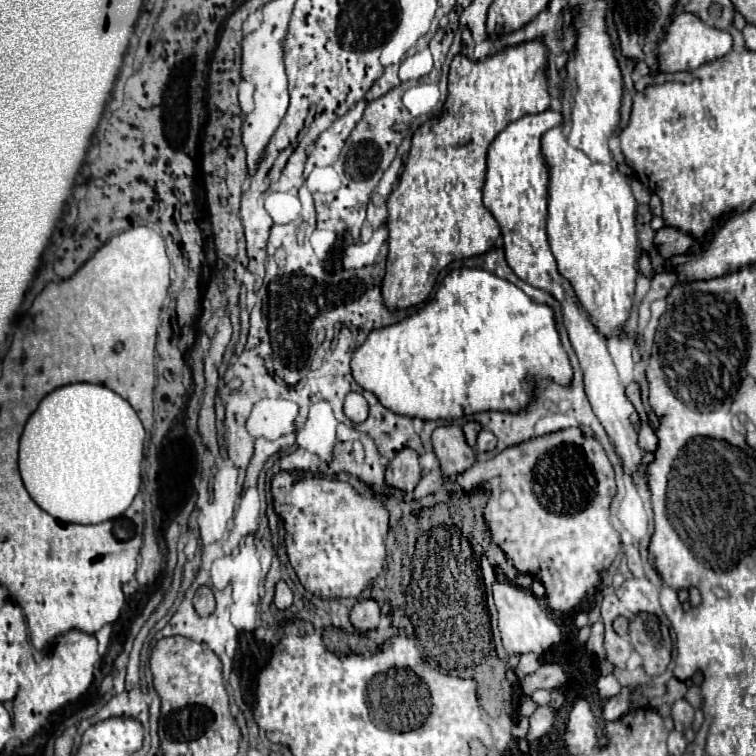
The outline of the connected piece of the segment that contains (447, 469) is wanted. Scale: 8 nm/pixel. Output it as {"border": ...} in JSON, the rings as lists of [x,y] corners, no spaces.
{"border":[[[456,424],[436,428],[432,434],[432,444],[446,476],[456,476],[474,464],[474,450],[466,442],[462,428]]]}

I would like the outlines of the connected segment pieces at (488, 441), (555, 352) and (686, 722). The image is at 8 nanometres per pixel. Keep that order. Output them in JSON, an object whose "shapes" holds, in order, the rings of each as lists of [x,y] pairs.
{"shapes":[[[[482,430],[478,434],[476,448],[478,448],[478,452],[490,452],[490,450],[494,450],[496,448],[496,436],[490,430]]],[[[458,268],[458,270],[450,272],[442,280],[438,292],[434,294],[432,300],[428,300],[422,306],[422,310],[418,310],[416,314],[412,314],[412,316],[408,316],[408,318],[404,318],[404,320],[400,320],[396,324],[372,330],[366,336],[362,346],[356,348],[356,352],[354,352],[352,376],[364,390],[372,392],[382,402],[382,406],[386,406],[388,410],[394,410],[396,414],[402,414],[402,416],[408,416],[408,418],[420,418],[420,420],[452,420],[452,418],[460,418],[464,414],[476,414],[476,412],[484,412],[484,410],[518,412],[518,410],[522,410],[528,404],[530,394],[532,394],[530,388],[524,382],[526,376],[530,376],[530,378],[550,378],[550,380],[554,380],[558,384],[568,384],[572,380],[572,366],[570,366],[568,356],[566,356],[566,352],[564,352],[564,348],[560,344],[560,336],[558,336],[556,324],[554,324],[554,312],[548,306],[532,302],[518,286],[514,286],[508,280],[498,278],[496,274],[492,274],[488,270]]],[[[676,700],[674,706],[672,706],[672,718],[674,718],[676,730],[678,730],[678,732],[684,732],[686,728],[692,726],[694,708],[692,708],[686,700]]]]}

